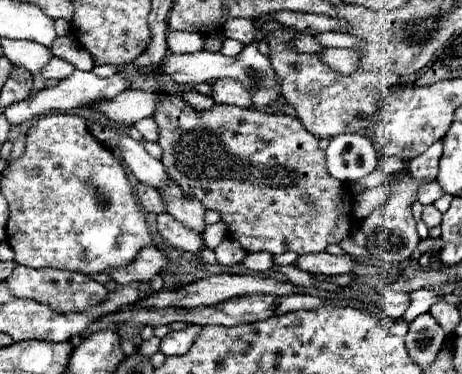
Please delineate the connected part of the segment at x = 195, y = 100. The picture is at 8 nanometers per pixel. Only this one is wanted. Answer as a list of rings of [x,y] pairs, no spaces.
[[[190,90],[190,92],[182,92],[182,94],[178,94],[180,98],[184,98],[184,102],[186,104],[190,104],[194,110],[198,110],[198,112],[202,112],[202,110],[210,110],[212,106],[214,106],[214,100],[210,98],[210,96],[204,96],[204,94],[200,94],[200,92],[194,92],[194,90]]]

